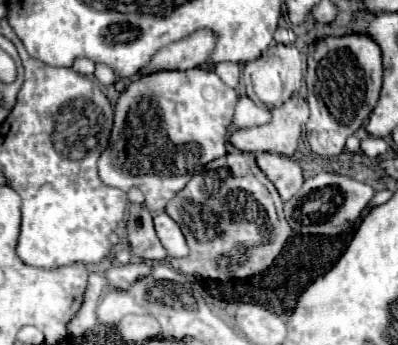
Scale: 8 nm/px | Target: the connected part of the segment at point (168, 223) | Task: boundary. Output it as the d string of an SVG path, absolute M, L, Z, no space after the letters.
M164 211L156 213L154 227L156 227L160 243L164 245L164 249L168 251L170 257L186 257L188 255L190 249L186 245L186 239L184 239L178 223L170 215L166 215Z

